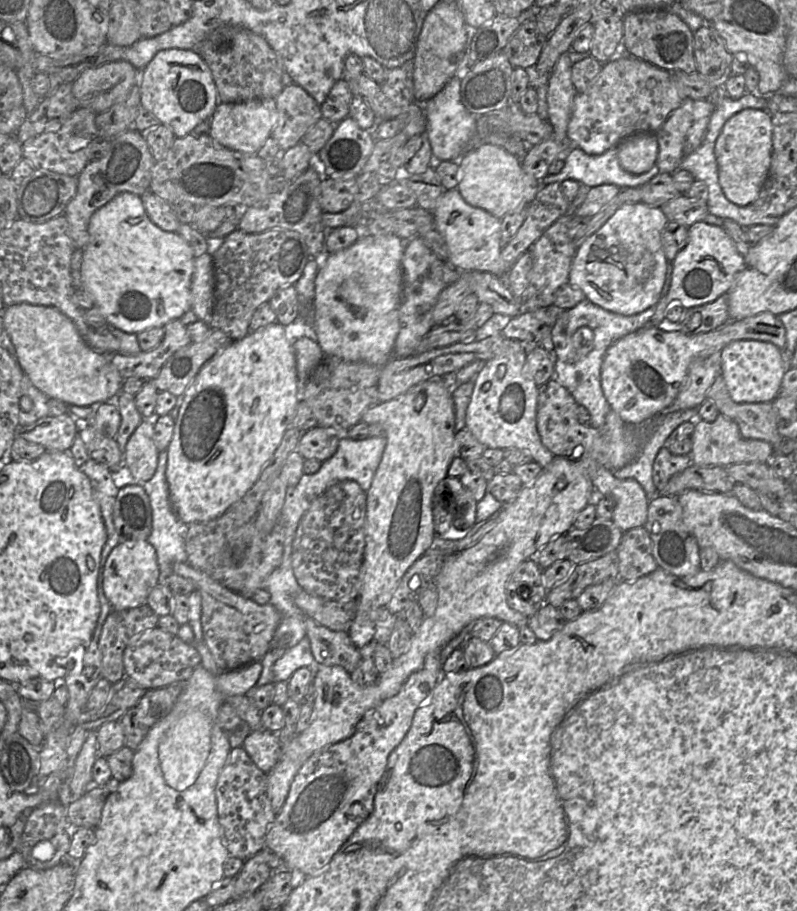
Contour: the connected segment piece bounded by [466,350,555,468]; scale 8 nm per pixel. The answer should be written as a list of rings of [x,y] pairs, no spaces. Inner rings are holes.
[[[522,350],[485,362],[476,375],[466,410],[466,428],[486,448],[527,450],[544,468],[555,456],[543,445],[537,430],[539,387],[526,373],[526,358],[527,353]]]

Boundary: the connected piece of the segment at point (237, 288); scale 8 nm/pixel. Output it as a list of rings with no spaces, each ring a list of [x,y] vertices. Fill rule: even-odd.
[[[272,228],[261,233],[236,229],[211,255],[214,264],[214,307],[210,327],[218,328],[231,339],[245,337],[255,310],[271,299],[281,287],[295,285],[310,260],[303,236],[293,230]]]

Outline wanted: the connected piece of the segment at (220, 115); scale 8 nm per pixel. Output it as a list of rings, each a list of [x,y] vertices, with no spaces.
[[[274,98],[235,103],[218,102],[211,116],[208,134],[222,146],[247,154],[256,154],[266,139],[271,136],[276,122],[277,104]]]

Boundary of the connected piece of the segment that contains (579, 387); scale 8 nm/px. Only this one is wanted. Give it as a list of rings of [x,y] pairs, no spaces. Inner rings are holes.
[[[586,298],[575,307],[559,313],[552,328],[552,340],[556,354],[554,379],[571,393],[578,405],[588,410],[592,427],[601,429],[607,414],[612,410],[601,387],[601,366],[606,351],[622,337],[650,325],[650,320],[656,310],[655,307],[636,315],[624,316],[604,310]],[[581,327],[590,328],[594,334],[593,349],[585,357],[578,356],[573,345],[573,335]]]

